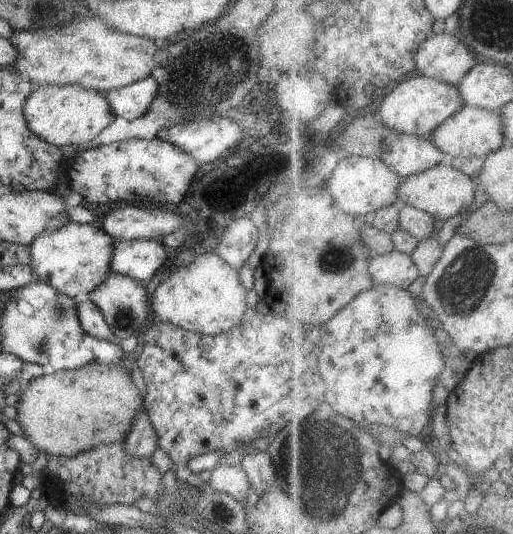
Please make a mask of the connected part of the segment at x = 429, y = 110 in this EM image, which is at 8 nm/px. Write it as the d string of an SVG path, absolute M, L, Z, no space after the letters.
M419 74L417 77L407 78L388 95L378 119L385 124L387 131L397 130L432 139L438 128L465 106L466 100L457 85Z

